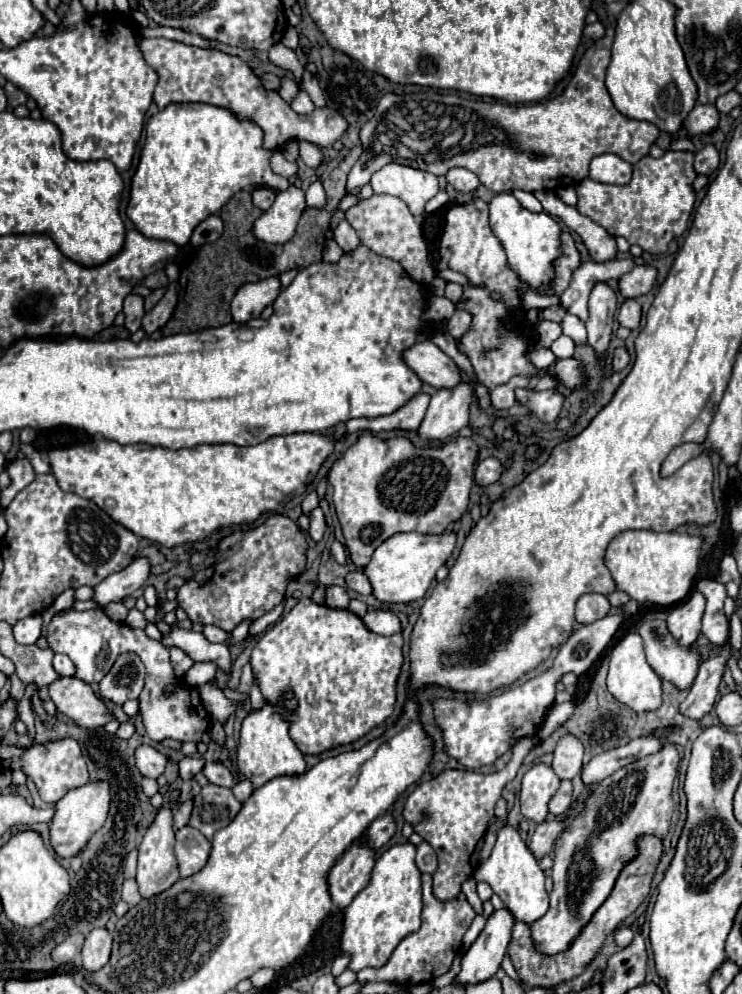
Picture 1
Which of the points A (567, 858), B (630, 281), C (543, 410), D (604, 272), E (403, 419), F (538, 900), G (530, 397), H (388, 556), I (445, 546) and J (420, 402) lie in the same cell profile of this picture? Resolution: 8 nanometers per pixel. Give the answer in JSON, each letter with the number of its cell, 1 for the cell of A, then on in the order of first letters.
{"A":1,"B":2,"C":3,"D":4,"E":5,"F":6,"G":3,"H":7,"I":7,"J":5}

